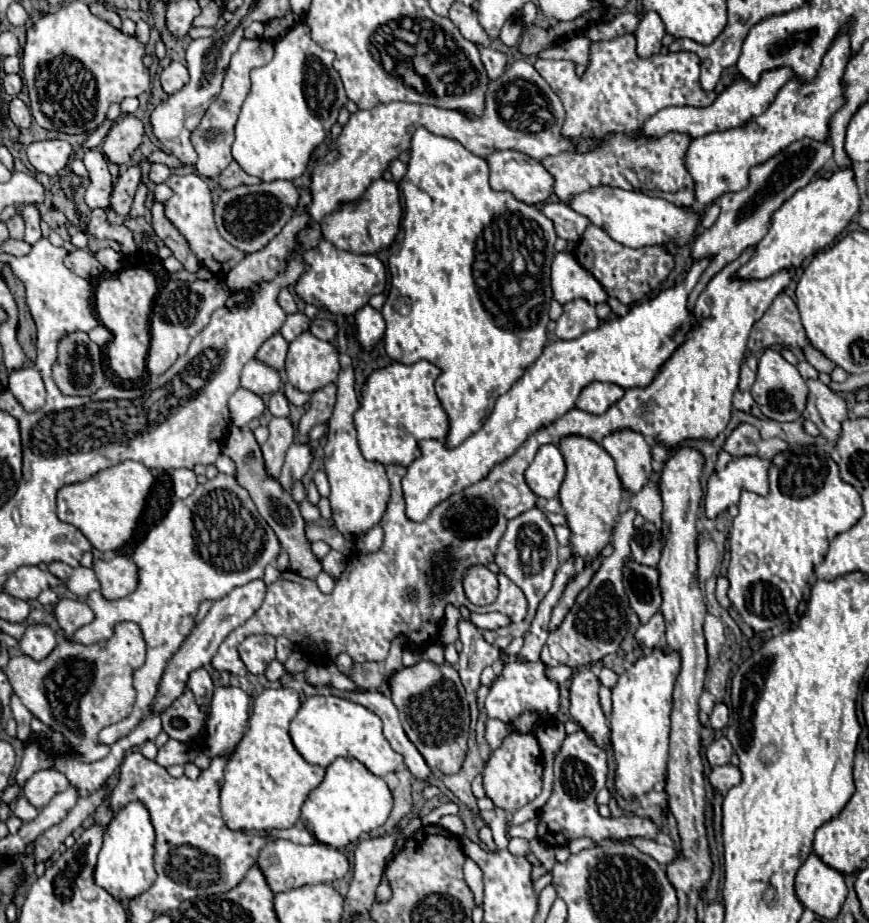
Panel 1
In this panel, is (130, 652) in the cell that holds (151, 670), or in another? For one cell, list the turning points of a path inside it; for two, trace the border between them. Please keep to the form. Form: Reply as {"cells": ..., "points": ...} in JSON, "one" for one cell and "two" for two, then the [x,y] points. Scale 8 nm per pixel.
{"cells":"two","points":[[136,626],[141,629],[141,634],[146,642],[146,662],[134,673],[134,689],[136,693]]}

